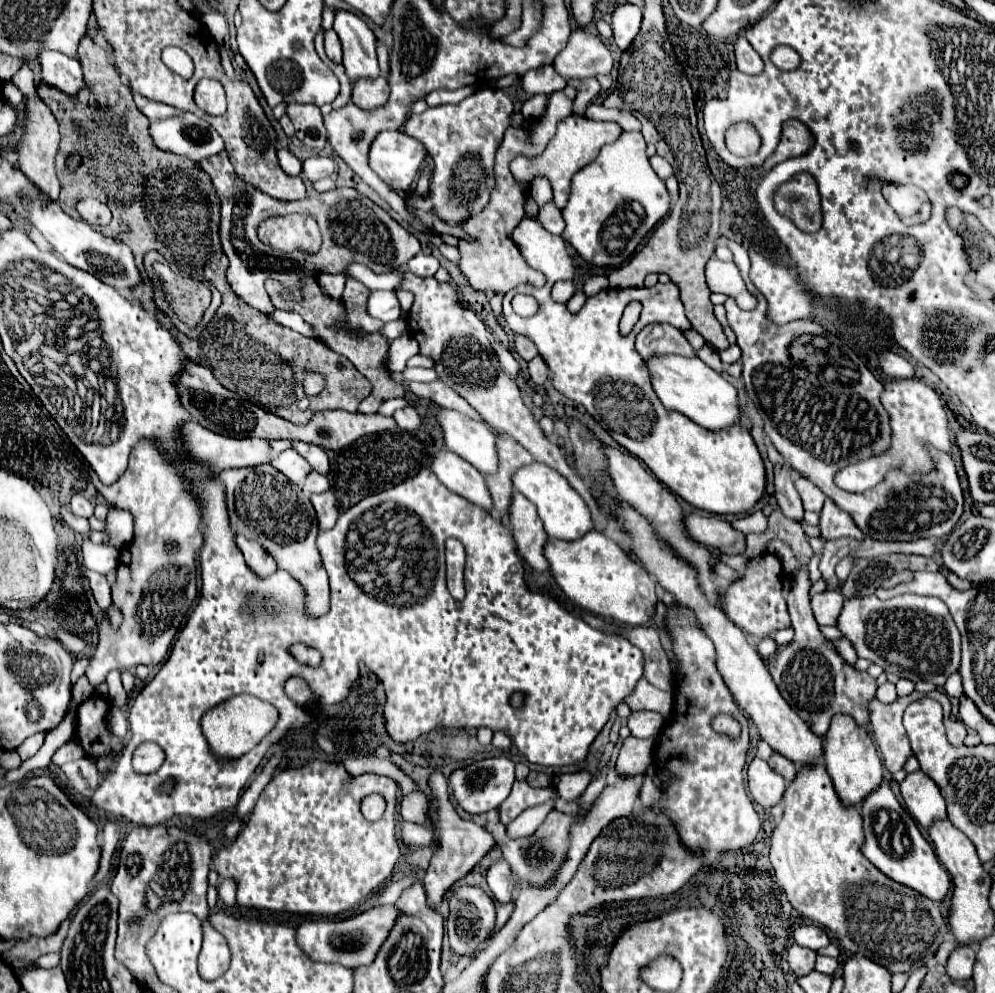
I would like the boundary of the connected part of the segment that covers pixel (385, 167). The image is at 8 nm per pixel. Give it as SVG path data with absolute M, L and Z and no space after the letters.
M381 131L369 147L369 167L393 189L409 191L421 165L425 147L403 131Z

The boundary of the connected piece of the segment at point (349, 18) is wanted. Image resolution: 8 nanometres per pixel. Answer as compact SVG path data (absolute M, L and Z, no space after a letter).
M337 11L333 29L339 35L343 49L343 67L351 83L359 79L377 79L377 39L367 23L347 11Z

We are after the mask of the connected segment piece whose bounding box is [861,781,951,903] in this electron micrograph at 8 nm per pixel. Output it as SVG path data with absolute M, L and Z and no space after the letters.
M883 781L869 799L861 805L863 815L863 829L865 829L865 843L863 843L863 855L889 879L911 887L913 891L925 895L933 903L941 903L949 889L951 889L951 877L939 863L933 847L925 841L921 831L917 829L913 817L897 803L889 781Z

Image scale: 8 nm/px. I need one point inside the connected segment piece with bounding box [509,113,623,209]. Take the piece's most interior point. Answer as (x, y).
(578, 140)

